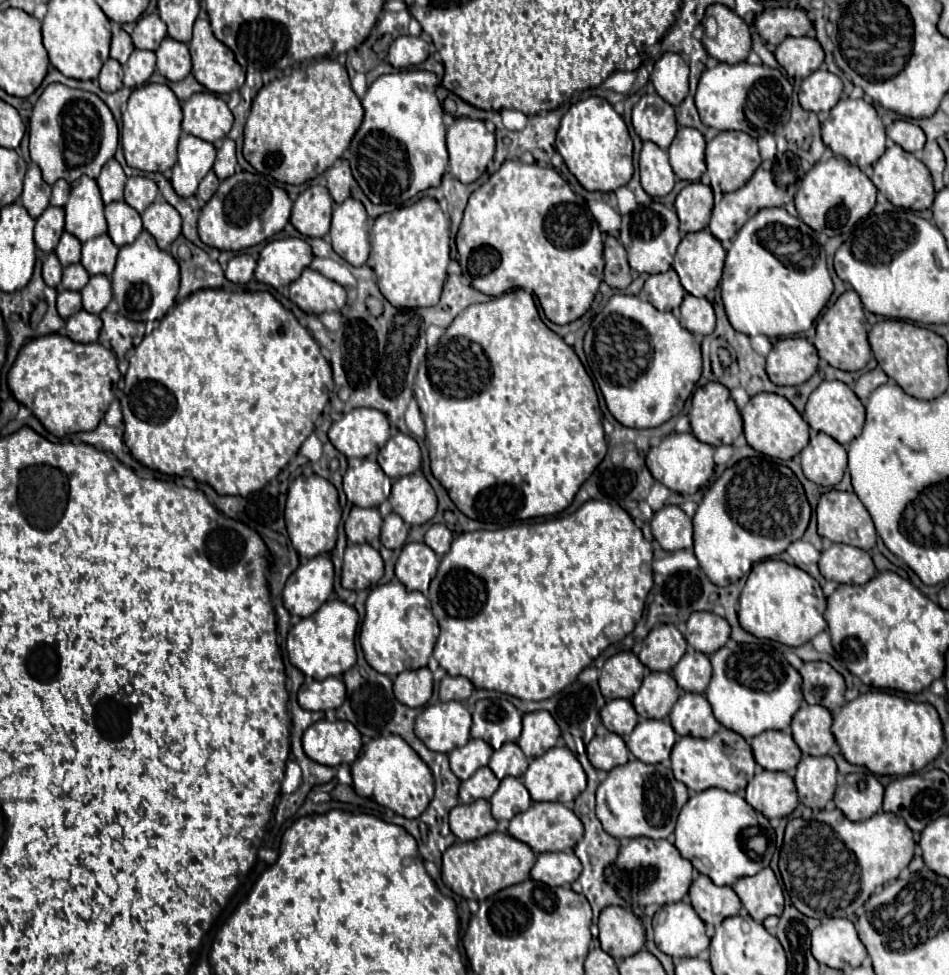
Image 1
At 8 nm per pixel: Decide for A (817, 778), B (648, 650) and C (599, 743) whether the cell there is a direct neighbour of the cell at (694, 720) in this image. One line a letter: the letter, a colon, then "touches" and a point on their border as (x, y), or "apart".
A: apart
B: apart
C: apart

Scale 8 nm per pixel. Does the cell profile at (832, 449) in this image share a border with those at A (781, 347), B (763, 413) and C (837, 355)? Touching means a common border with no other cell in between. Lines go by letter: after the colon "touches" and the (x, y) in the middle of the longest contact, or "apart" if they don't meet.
A: apart
B: touches (806, 446)
C: apart

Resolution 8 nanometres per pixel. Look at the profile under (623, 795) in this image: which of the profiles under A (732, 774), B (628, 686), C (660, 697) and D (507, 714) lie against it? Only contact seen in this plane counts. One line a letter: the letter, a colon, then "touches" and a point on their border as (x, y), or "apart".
A: touches (679, 780)
B: apart
C: apart
D: apart

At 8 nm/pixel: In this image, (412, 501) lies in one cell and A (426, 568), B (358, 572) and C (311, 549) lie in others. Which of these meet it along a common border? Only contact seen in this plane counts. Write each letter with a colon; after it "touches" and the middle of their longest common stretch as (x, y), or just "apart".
A: apart
B: apart
C: apart

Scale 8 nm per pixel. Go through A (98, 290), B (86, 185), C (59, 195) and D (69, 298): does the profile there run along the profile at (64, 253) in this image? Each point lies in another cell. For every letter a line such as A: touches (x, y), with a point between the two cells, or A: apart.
A: apart
B: touches (74, 236)
C: apart
D: apart

